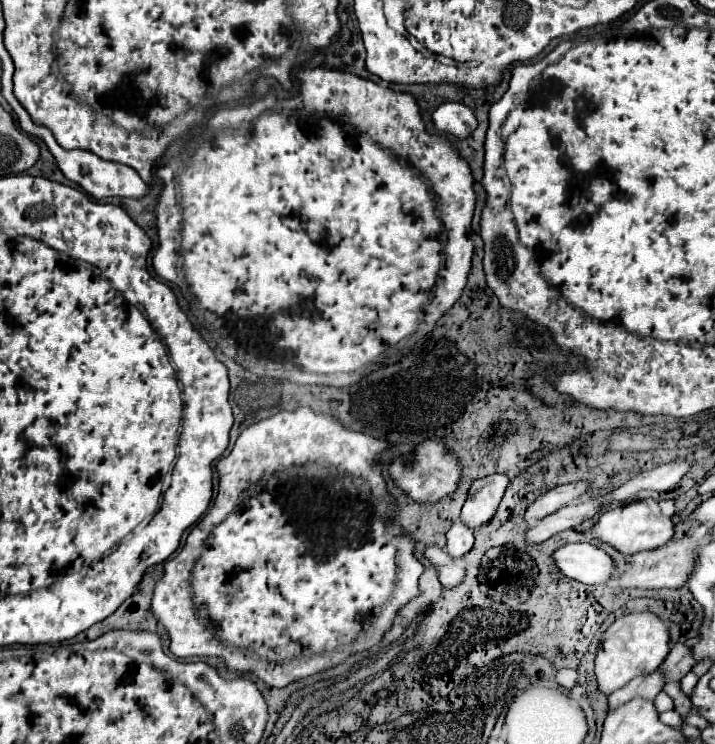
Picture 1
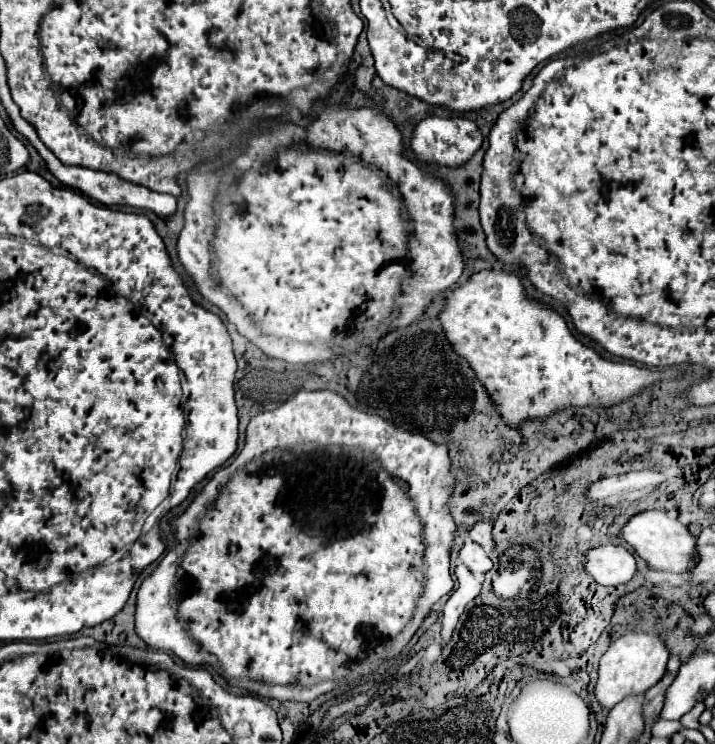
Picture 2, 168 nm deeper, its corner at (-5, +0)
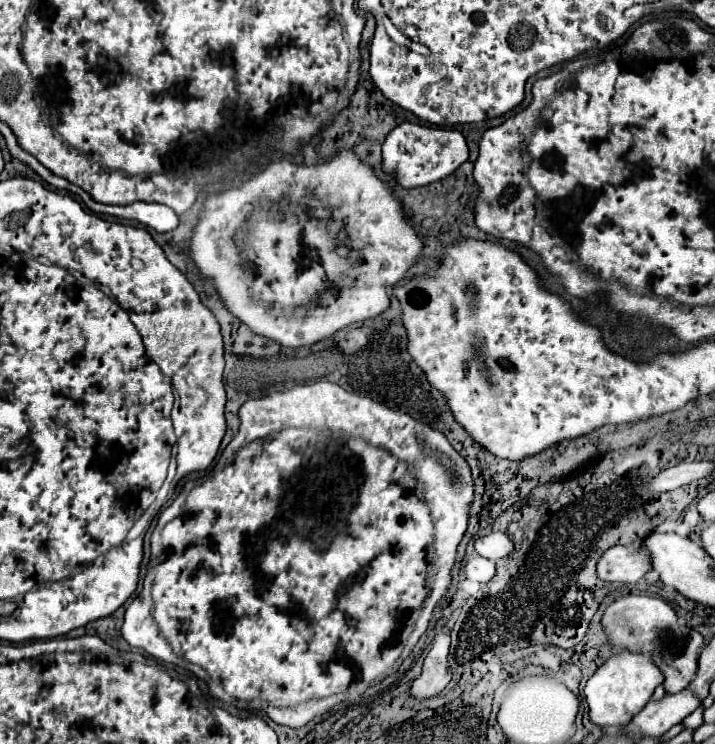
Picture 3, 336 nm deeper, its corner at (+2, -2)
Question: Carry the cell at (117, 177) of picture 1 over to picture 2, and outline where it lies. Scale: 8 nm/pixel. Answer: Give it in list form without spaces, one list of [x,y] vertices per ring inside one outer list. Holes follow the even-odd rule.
[[[50,157],[48,169],[64,185],[78,187],[82,193],[90,195],[92,199],[96,199],[98,203],[108,205],[108,207],[112,207],[112,205],[130,205],[130,207],[138,207],[138,209],[150,209],[150,211],[154,211],[160,217],[170,217],[176,211],[176,197],[174,195],[162,195],[158,191],[146,189],[144,185],[134,185],[134,183],[122,181],[120,177],[114,177],[114,173],[102,173],[102,171],[94,171],[94,169],[62,165],[62,161],[58,161],[58,157]]]

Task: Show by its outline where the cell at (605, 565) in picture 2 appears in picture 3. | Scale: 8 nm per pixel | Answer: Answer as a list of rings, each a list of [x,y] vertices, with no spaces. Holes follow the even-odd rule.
[[[615,545],[597,563],[599,579],[617,583],[637,583],[651,569],[649,551],[645,545],[635,545],[633,549]]]

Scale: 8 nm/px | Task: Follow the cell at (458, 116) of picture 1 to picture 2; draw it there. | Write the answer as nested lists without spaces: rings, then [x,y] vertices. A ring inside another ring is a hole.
[[[436,115],[416,125],[414,137],[410,141],[410,147],[420,161],[448,167],[456,167],[468,161],[480,149],[480,145],[482,145],[482,133],[474,121],[464,117],[436,117]]]

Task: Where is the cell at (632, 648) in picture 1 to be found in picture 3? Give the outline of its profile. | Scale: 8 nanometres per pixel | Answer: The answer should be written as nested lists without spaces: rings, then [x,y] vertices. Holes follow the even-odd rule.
[[[623,651],[613,655],[599,667],[585,685],[585,701],[589,705],[589,719],[599,727],[625,727],[651,699],[657,685],[663,683],[663,675],[653,665],[651,655]]]

